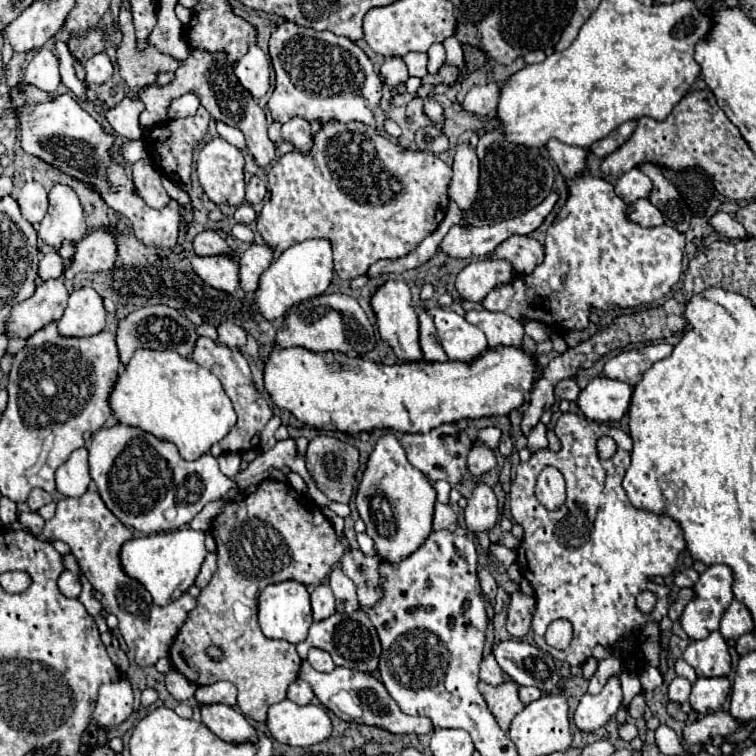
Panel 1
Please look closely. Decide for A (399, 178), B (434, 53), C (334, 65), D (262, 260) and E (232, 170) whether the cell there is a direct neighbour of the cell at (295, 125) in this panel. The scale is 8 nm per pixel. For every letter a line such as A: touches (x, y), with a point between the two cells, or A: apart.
A: touches (308, 149)
B: apart
C: touches (297, 116)
D: apart
E: apart

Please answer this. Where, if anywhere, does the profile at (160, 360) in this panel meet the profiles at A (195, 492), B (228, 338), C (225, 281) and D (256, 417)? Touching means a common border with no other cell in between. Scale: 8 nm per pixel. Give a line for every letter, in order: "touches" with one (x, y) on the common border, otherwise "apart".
A: touches (163, 440)
B: apart
C: apart
D: touches (226, 396)

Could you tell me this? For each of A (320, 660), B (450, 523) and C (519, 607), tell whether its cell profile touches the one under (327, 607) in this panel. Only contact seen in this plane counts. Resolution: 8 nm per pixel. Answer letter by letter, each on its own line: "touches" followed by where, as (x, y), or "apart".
A: apart
B: apart
C: apart

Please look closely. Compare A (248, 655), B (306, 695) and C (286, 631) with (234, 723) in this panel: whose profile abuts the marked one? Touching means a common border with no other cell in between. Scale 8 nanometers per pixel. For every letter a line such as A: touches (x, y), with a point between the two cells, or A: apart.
A: touches (243, 714)
B: apart
C: apart

